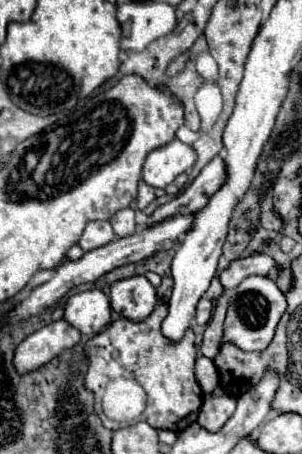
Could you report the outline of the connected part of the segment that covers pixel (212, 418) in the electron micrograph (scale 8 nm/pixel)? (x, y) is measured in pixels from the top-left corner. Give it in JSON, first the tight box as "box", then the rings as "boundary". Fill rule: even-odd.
{"box":[197,398,236,432],"boundary":[[[208,398],[204,400],[198,414],[197,422],[208,432],[218,432],[222,424],[234,414],[236,402],[230,398]]]}

